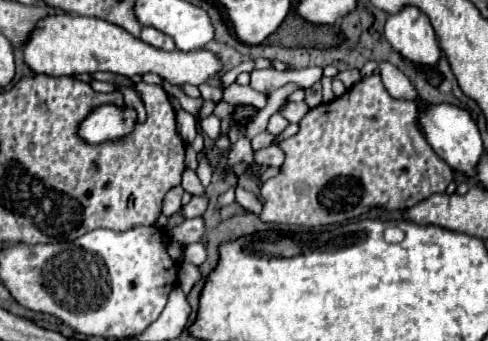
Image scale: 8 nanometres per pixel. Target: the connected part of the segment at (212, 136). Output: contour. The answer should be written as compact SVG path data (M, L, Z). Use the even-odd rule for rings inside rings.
M212 114L204 119L198 119L198 123L200 123L200 129L206 139L210 139L210 141L218 139L218 135L220 135L220 119L218 117Z

